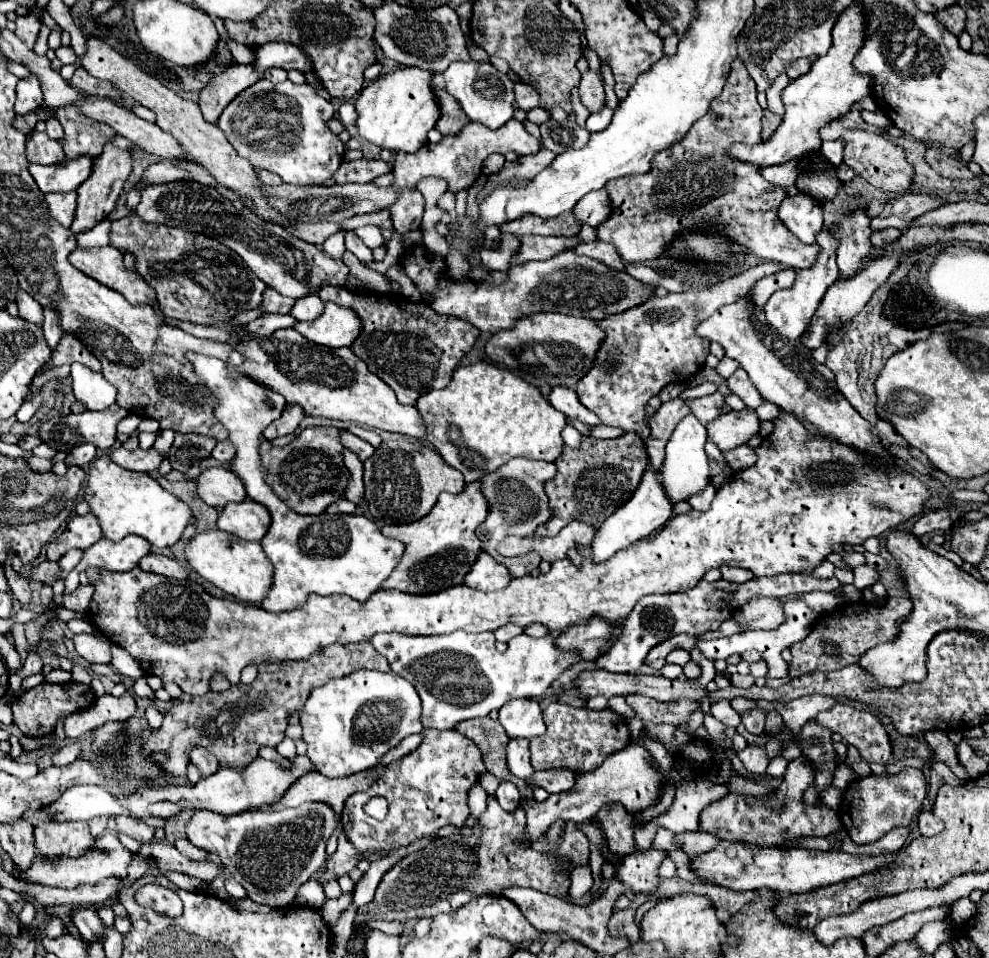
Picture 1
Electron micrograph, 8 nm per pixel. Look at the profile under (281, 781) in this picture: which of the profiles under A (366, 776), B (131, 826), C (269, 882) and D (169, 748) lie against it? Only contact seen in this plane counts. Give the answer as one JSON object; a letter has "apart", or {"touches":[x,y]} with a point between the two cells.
{"A":{"touches":[288,789]},"B":{"touches":[136,817]},"C":{"touches":[233,813]},"D":{"touches":[228,766]}}

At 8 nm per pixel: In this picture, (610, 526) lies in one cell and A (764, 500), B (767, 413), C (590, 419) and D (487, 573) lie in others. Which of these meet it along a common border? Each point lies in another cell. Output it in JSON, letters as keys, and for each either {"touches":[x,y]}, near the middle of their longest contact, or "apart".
{"A":{"touches":[612,556]},"B":"apart","C":"apart","D":"apart"}

